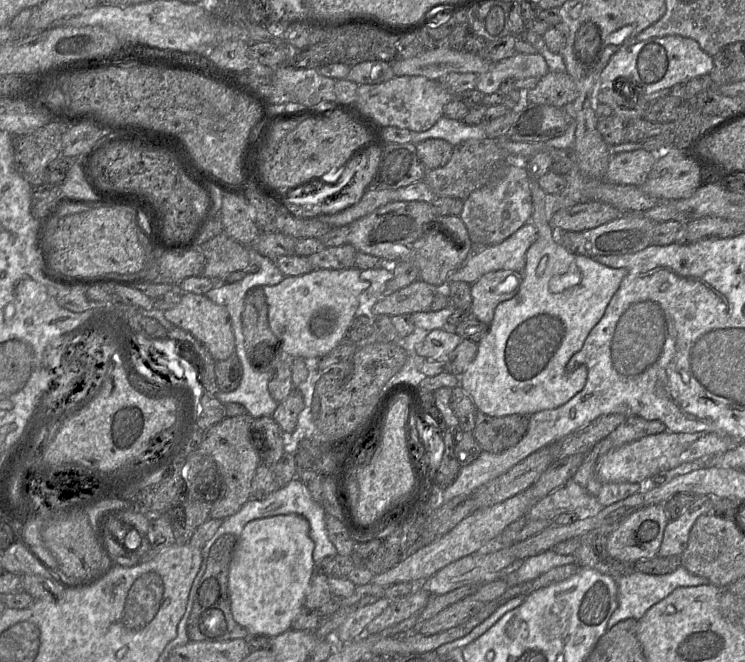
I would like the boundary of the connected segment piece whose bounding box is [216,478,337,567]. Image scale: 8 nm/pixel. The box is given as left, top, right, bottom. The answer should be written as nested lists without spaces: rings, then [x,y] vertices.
[[[294,478],[287,485],[279,487],[276,491],[271,493],[265,499],[257,500],[250,499],[236,514],[223,520],[223,523],[216,532],[231,532],[235,530],[236,526],[240,526],[240,523],[244,522],[244,517],[251,515],[251,519],[260,519],[276,515],[286,514],[299,514],[304,516],[310,525],[310,537],[314,541],[313,560],[316,566],[320,567],[321,561],[328,556],[335,556],[336,548],[330,541],[327,532],[327,514],[325,509],[311,496],[311,493],[307,486],[299,479]]]

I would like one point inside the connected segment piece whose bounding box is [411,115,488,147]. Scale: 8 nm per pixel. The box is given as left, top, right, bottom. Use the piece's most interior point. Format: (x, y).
(453, 131)

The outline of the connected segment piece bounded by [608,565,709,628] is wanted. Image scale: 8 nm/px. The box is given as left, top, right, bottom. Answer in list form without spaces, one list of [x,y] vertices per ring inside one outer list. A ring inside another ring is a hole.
[[[680,565],[673,572],[661,575],[635,571],[629,575],[617,578],[616,582],[618,586],[618,607],[608,621],[609,628],[629,618],[640,620],[653,605],[663,600],[678,587],[705,585],[709,583],[709,580],[691,573],[684,566]]]

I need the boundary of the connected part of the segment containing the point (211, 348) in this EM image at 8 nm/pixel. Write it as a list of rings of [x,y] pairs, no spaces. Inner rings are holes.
[[[183,293],[181,301],[174,308],[164,311],[164,317],[199,340],[216,362],[224,361],[235,353],[235,338],[228,311],[206,295]]]

